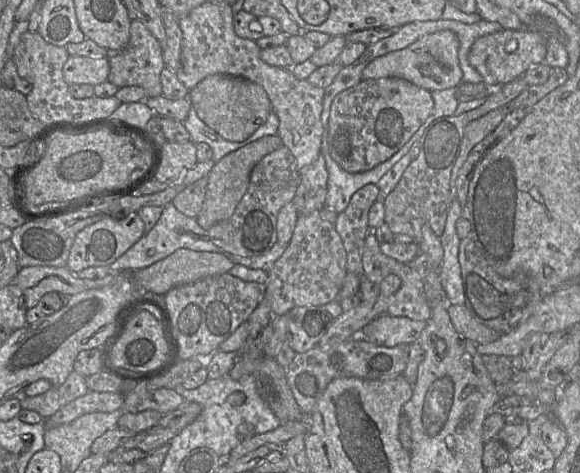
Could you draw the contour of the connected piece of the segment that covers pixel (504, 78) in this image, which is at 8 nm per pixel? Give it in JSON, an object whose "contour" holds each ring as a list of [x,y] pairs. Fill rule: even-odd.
{"contour":[[[536,16],[531,28],[502,29],[478,38],[471,46],[468,61],[482,76],[488,88],[500,87],[522,77],[527,70],[545,61],[548,38],[563,39],[563,34],[549,18]]]}

